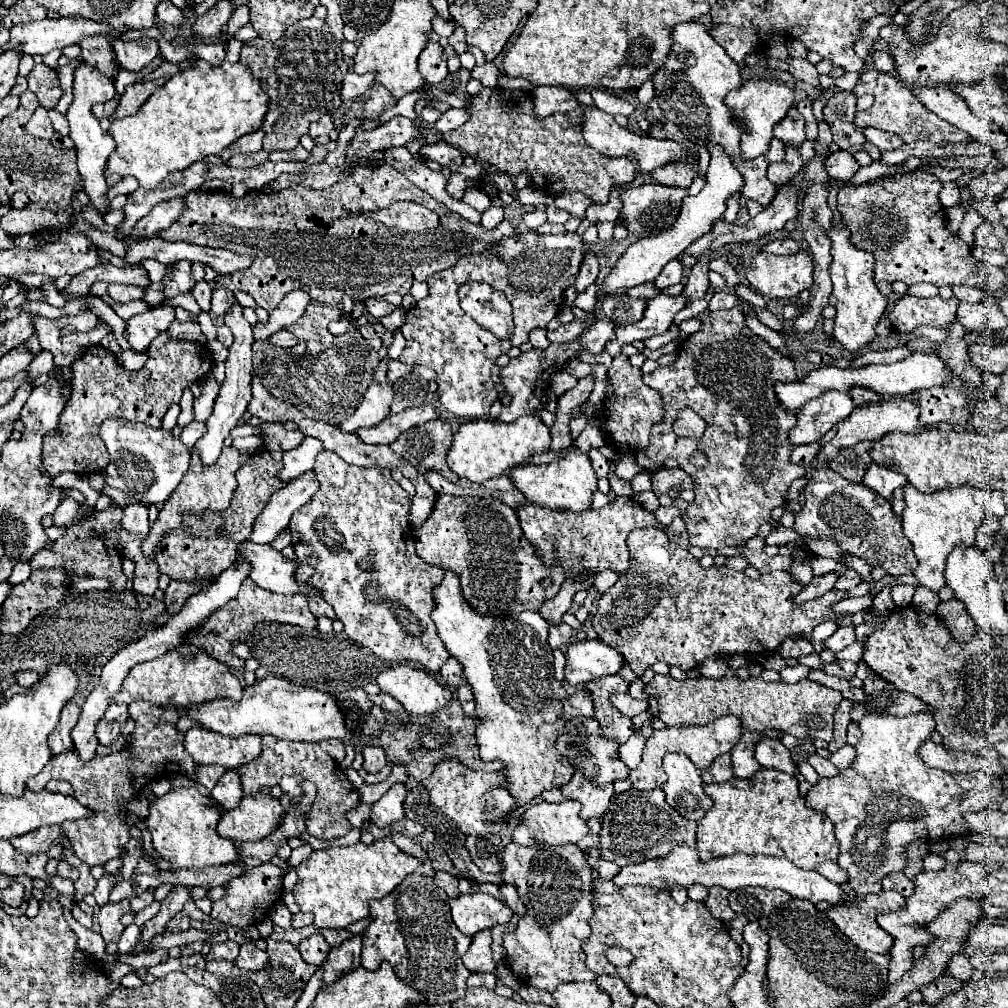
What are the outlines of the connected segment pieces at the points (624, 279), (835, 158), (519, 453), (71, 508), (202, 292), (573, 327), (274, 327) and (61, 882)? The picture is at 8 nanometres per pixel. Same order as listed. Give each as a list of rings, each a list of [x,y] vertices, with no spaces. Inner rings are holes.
[[[718,145],[712,147],[710,149],[710,167],[706,171],[706,185],[704,185],[704,189],[696,197],[684,197],[680,215],[678,215],[676,223],[672,225],[672,229],[666,229],[660,235],[656,235],[656,237],[640,239],[640,241],[636,241],[636,243],[630,245],[630,249],[618,259],[616,267],[612,269],[612,273],[604,281],[606,297],[612,295],[612,293],[624,293],[624,289],[628,289],[628,287],[636,287],[640,283],[654,281],[654,277],[660,275],[662,267],[668,261],[676,259],[680,253],[684,253],[684,249],[692,241],[696,241],[698,237],[702,237],[704,233],[708,233],[708,229],[712,227],[712,223],[724,215],[728,197],[732,193],[740,191],[742,183],[744,183],[744,179],[740,177],[740,173],[736,173],[736,167],[732,165],[732,161],[724,153],[724,149],[720,149]]]
[[[836,151],[836,153],[830,153],[824,161],[824,169],[830,177],[836,177],[836,179],[852,179],[854,173],[858,171],[858,163],[856,159],[848,153],[848,151]]]
[[[526,415],[512,423],[502,423],[498,419],[472,419],[460,423],[458,431],[454,433],[454,441],[446,455],[446,463],[458,477],[482,483],[524,463],[534,453],[544,453],[548,449],[550,449],[550,431],[536,415]]]
[[[66,497],[66,499],[62,499],[62,503],[60,503],[60,507],[54,511],[54,525],[72,525],[72,521],[74,521],[74,517],[76,517],[76,513],[78,513],[78,501],[74,501],[74,499],[70,499],[70,497]]]
[[[206,281],[196,283],[196,285],[192,287],[192,291],[190,291],[190,293],[194,295],[196,303],[198,303],[204,311],[208,311],[208,309],[210,309],[210,285],[208,285]]]
[[[576,319],[576,321],[572,321],[572,323],[568,323],[568,325],[560,325],[556,331],[550,331],[546,337],[548,337],[550,343],[568,343],[568,341],[578,339],[584,327],[586,327],[584,321]]]
[[[300,289],[288,293],[288,297],[284,297],[284,301],[280,303],[278,309],[274,309],[268,317],[268,323],[256,323],[256,341],[266,341],[270,339],[270,335],[278,333],[284,327],[290,327],[292,323],[296,323],[308,305],[308,295]]]
[[[54,875],[54,877],[50,879],[50,883],[52,883],[52,887],[54,887],[58,893],[72,897],[72,881],[68,881],[68,879],[60,879],[60,877]]]

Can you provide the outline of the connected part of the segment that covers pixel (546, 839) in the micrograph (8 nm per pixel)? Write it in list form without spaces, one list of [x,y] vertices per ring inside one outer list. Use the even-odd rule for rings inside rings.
[[[562,801],[562,803],[538,803],[532,805],[520,825],[512,833],[512,841],[518,845],[566,845],[566,843],[578,843],[586,833],[586,821],[580,817],[582,805],[578,801]]]

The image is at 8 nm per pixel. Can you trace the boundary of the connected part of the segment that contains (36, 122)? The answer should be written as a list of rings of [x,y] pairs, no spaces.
[[[44,107],[36,109],[36,113],[32,115],[32,119],[26,125],[26,129],[28,129],[28,133],[32,133],[36,137],[44,137],[44,139],[52,139],[54,137],[54,127],[52,127],[48,111]]]

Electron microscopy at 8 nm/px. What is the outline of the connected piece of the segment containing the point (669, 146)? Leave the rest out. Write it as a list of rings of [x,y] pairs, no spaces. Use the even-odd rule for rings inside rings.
[[[586,107],[584,113],[582,113],[582,135],[584,135],[584,141],[602,155],[630,157],[630,159],[636,157],[640,171],[644,171],[644,173],[650,173],[652,169],[660,167],[660,165],[666,165],[670,161],[678,161],[678,159],[692,161],[690,157],[686,157],[686,151],[684,151],[684,147],[680,143],[670,141],[670,139],[652,139],[652,137],[640,135],[640,133],[634,133],[628,127],[620,127],[614,121],[612,115],[608,115],[608,113],[604,113],[604,111],[596,109],[596,107]]]

